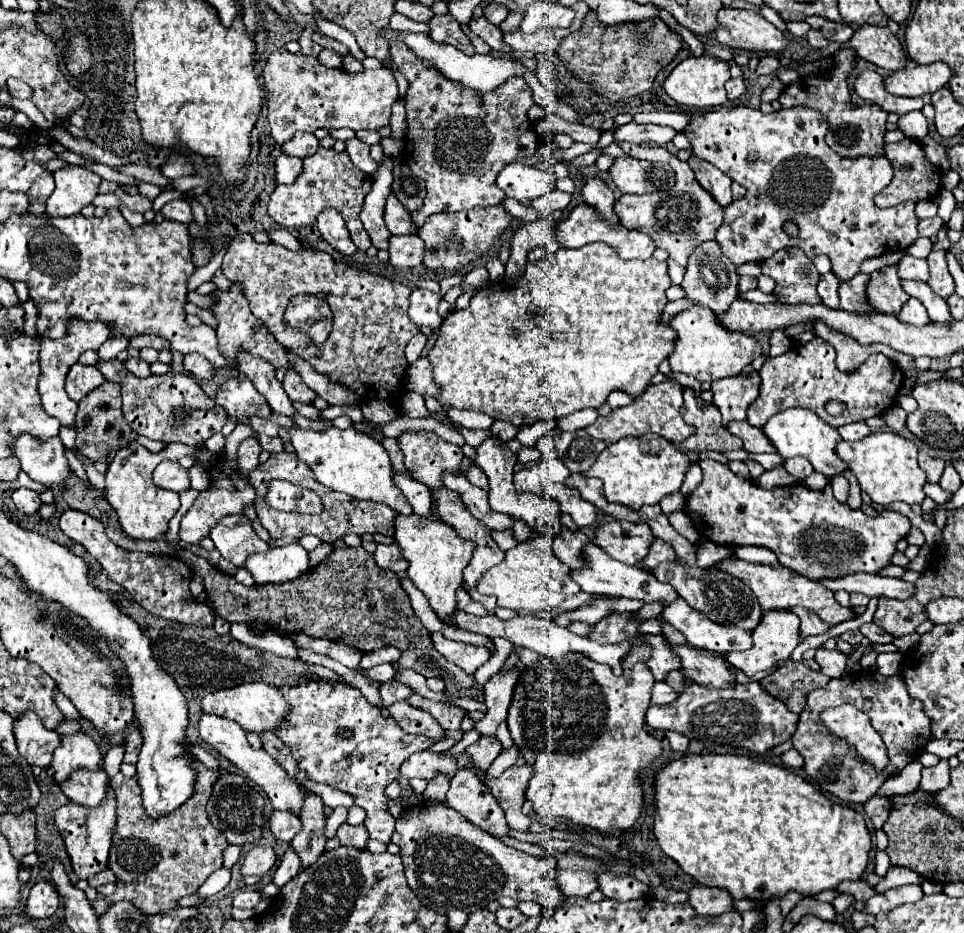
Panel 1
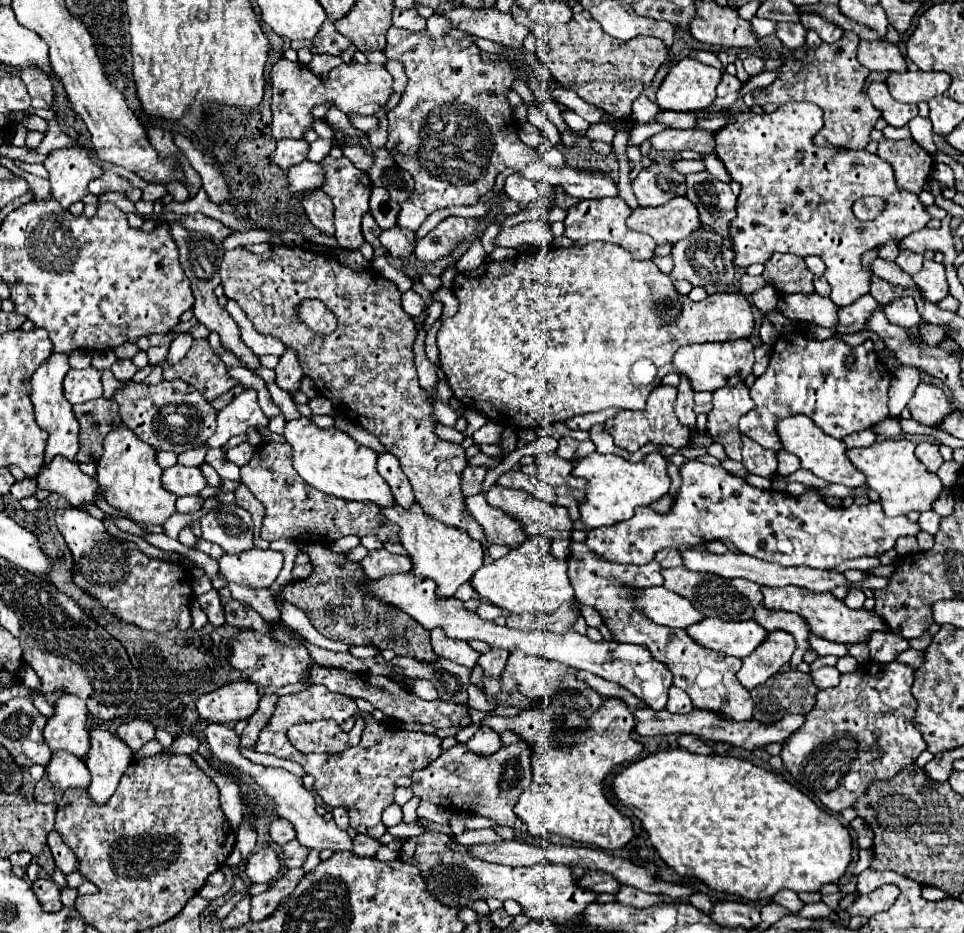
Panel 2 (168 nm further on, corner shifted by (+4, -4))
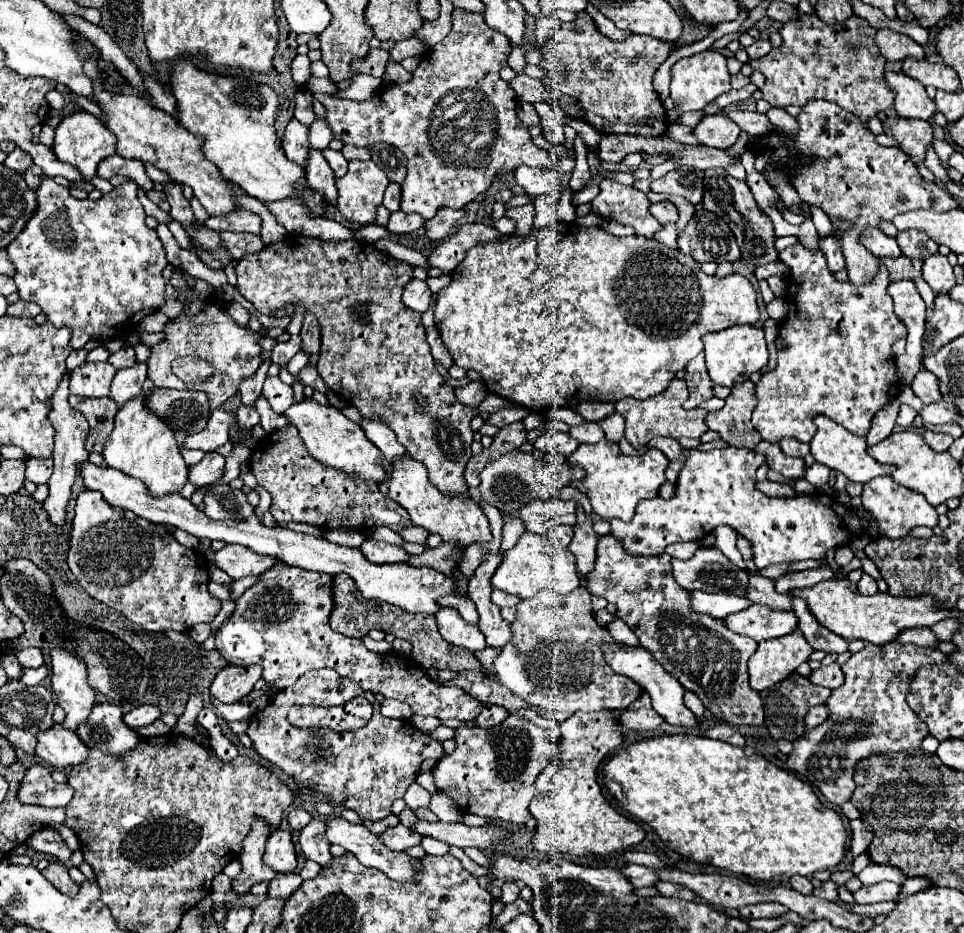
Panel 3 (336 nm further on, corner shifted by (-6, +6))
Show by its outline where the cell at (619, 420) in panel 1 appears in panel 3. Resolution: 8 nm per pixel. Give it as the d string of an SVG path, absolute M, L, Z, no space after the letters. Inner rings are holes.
M673 378L669 388L663 390L659 396L651 396L645 400L637 398L623 398L615 404L615 412L625 418L625 438L633 448L645 446L649 440L657 436L669 436L669 438L701 438L709 428L705 426L705 416L708 411L703 408L685 410L683 402L687 400L689 392L685 386L685 380Z

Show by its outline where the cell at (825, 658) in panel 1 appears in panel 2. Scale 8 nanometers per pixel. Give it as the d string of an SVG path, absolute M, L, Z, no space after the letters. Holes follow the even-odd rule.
M829 666L811 672L813 684L815 684L819 690L825 690L825 688L833 688L833 686L837 686L839 676L841 676L839 670L837 670L837 668L829 668Z

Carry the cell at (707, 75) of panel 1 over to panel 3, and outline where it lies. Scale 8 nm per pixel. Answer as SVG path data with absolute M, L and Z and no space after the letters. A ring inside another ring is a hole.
M705 50L687 58L681 58L671 68L671 100L675 106L667 110L667 120L675 122L683 112L689 110L703 110L709 102L713 102L723 92L729 92L729 70L727 60L717 50Z

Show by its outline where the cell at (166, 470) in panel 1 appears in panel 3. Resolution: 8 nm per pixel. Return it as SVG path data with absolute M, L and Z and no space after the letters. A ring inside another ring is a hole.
M217 452L205 454L203 460L195 466L189 466L189 482L193 482L197 488L211 484L223 476L225 470L225 458Z

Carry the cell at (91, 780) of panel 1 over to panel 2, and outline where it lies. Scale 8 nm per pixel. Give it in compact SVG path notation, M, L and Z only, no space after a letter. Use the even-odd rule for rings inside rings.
M59 750L57 754L51 756L49 766L45 766L45 772L49 774L51 784L57 790L67 790L69 786L79 786L79 788L87 788L91 774L85 766L85 762L65 750Z

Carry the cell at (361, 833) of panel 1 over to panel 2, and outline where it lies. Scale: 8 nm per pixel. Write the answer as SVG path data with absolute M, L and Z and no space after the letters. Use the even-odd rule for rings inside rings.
M357 834L355 836L355 840L353 840L353 854L355 856L375 856L375 852L377 852L377 848L381 846L381 842L379 840L375 840L375 838L365 838L363 834Z

